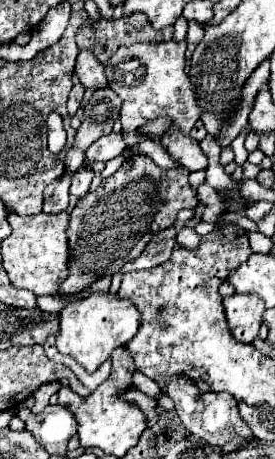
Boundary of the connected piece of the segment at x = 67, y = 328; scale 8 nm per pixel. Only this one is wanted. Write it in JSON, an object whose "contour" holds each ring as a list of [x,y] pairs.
{"contour":[[[91,293],[87,299],[67,305],[59,313],[59,335],[57,351],[71,355],[85,371],[93,373],[103,361],[109,359],[111,351],[127,345],[141,325],[141,311],[117,293]]]}

